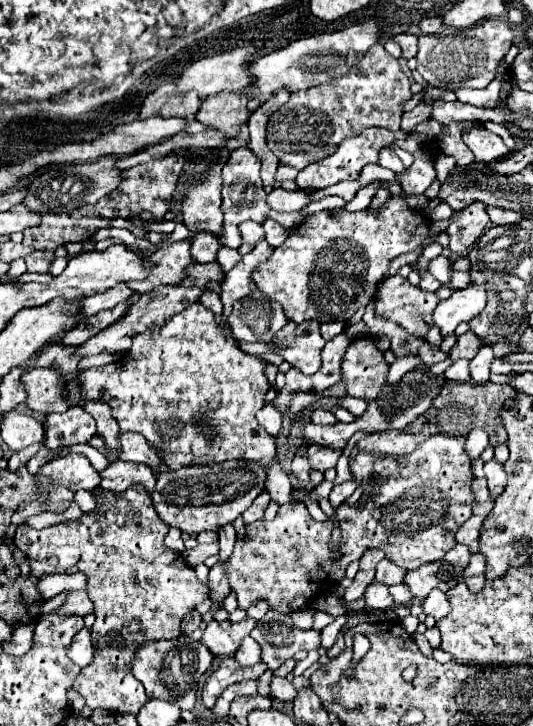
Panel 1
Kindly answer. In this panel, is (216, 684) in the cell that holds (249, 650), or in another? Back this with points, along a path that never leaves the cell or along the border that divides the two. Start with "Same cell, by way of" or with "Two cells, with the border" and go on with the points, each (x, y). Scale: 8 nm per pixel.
Two cells, with the border (233, 657), (237, 660), (237, 663), (240, 664), (240, 666), (243, 666), (244, 668), (255, 666), (256, 664), (259, 664), (262, 661)

